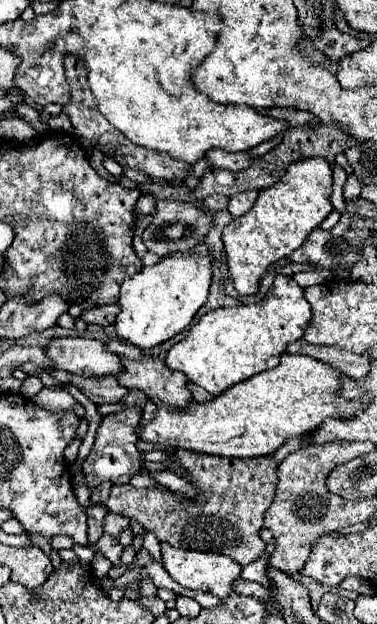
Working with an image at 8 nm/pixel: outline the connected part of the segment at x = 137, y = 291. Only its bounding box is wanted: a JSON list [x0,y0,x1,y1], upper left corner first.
[114,243,212,351]

